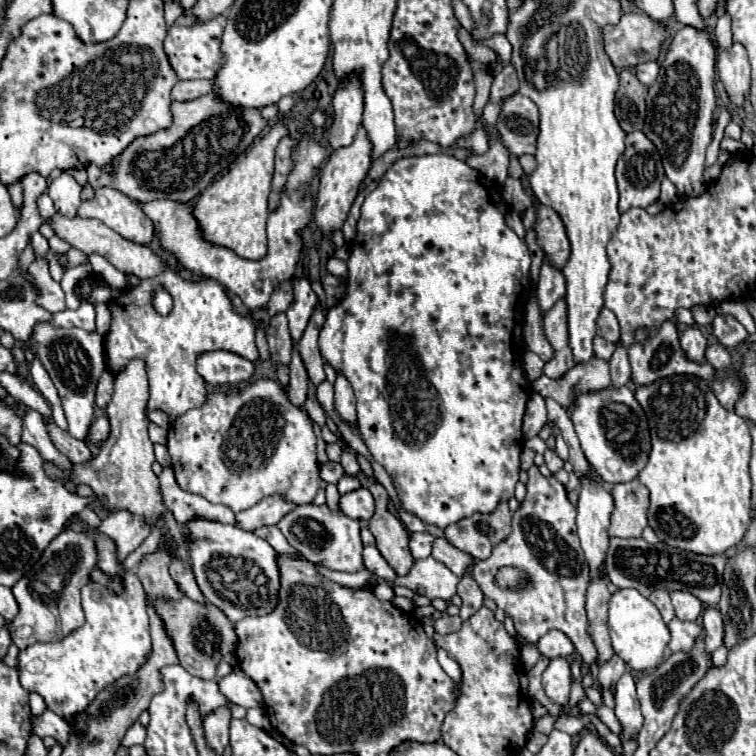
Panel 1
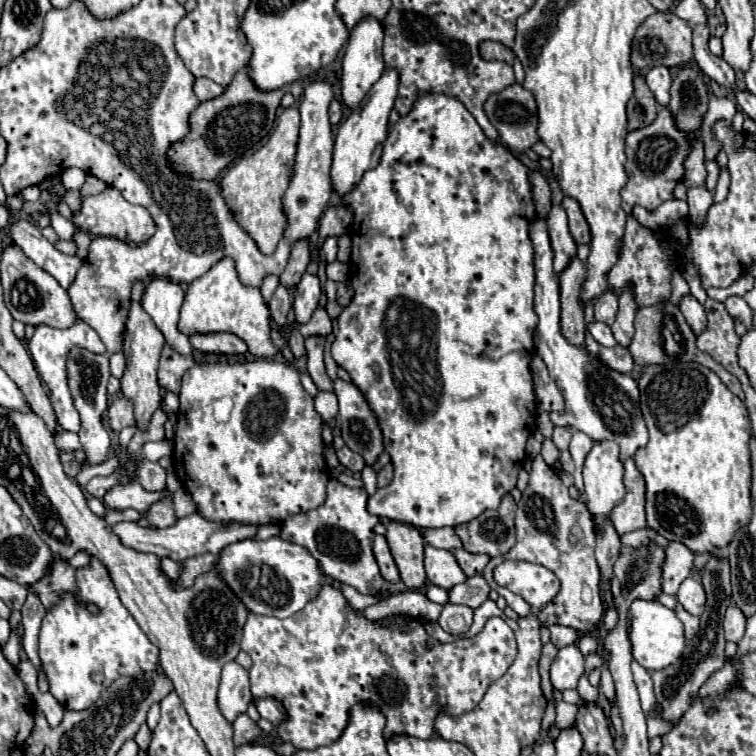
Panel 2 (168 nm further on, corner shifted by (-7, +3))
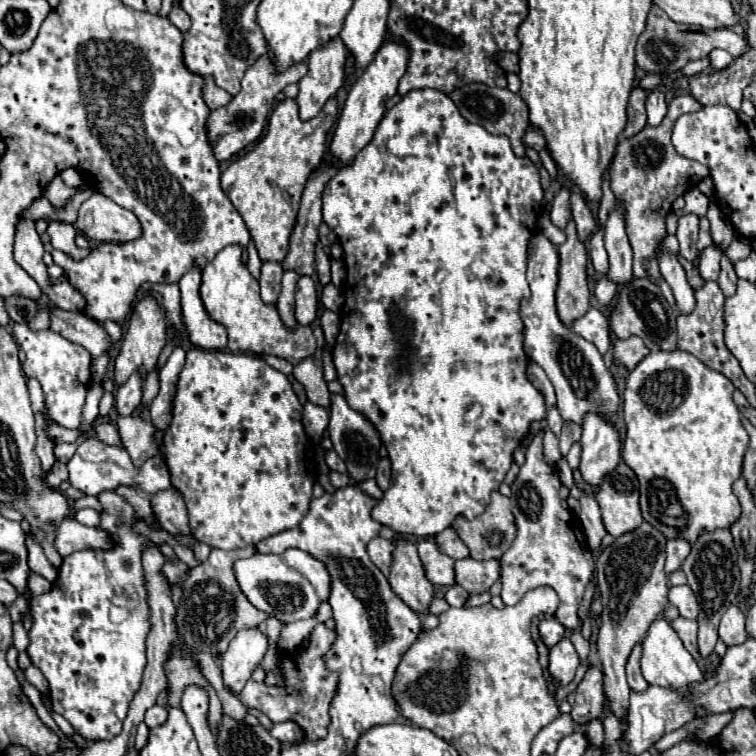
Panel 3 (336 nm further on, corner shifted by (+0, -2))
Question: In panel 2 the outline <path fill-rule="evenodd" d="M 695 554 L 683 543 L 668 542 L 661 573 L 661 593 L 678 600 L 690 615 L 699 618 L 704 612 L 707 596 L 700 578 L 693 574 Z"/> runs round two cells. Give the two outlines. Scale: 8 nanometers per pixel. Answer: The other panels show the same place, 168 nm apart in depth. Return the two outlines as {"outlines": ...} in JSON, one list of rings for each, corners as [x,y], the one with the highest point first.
{"outlines":[[[[668,542],[665,548],[665,560],[661,573],[661,593],[677,595],[680,584],[684,579],[693,575],[693,562],[695,554],[685,547],[683,543]]],[[[694,574],[684,579],[683,583],[680,584],[675,598],[678,600],[678,604],[696,618],[699,618],[704,612],[707,596],[700,578]]]]}

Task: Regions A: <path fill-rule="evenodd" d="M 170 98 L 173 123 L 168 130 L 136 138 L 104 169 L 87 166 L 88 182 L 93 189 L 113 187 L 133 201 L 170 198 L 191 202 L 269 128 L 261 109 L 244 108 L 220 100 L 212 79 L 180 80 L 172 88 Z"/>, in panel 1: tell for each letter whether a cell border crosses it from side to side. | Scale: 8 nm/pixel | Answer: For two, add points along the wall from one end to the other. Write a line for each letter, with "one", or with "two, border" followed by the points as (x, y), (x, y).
A: two, border (214, 89), (194, 99), (172, 101)

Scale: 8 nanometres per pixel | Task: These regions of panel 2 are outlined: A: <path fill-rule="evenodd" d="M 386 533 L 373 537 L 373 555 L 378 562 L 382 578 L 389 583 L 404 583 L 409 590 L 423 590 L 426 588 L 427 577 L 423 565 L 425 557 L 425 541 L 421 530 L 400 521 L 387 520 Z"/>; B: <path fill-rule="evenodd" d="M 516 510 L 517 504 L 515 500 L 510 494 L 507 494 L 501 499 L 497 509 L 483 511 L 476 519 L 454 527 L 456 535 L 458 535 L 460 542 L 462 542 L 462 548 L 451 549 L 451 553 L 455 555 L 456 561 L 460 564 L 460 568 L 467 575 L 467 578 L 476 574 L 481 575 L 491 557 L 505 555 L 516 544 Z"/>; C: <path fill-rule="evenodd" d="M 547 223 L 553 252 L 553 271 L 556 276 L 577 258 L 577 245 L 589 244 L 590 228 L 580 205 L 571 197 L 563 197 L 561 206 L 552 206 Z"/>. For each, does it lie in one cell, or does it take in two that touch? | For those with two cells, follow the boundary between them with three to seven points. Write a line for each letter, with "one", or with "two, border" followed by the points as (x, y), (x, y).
A: two, border (385, 536), (385, 541), (401, 581)
B: two, border (462, 548), (470, 552), (484, 553), (490, 557)
C: two, border (561, 206), (566, 216), (569, 234), (577, 244)

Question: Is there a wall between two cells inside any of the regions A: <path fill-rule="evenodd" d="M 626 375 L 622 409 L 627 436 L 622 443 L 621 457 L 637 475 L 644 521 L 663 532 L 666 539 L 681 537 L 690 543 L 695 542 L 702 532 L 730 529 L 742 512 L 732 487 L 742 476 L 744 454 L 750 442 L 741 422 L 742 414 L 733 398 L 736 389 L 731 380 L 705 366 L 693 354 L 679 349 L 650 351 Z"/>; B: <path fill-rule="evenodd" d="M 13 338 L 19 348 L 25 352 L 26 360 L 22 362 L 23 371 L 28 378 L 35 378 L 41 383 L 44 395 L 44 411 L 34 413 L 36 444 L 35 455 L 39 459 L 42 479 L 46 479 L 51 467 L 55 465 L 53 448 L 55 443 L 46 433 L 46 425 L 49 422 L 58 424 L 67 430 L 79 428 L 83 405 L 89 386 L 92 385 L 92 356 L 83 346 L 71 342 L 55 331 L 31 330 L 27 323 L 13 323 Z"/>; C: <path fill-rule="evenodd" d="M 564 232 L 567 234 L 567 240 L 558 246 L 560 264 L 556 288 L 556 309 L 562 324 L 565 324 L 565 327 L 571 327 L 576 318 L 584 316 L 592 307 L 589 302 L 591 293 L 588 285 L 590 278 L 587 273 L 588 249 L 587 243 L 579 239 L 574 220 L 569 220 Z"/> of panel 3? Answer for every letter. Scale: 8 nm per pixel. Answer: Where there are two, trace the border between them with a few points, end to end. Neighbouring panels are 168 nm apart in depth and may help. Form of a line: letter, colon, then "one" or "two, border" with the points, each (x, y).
A: one
B: one
C: one

